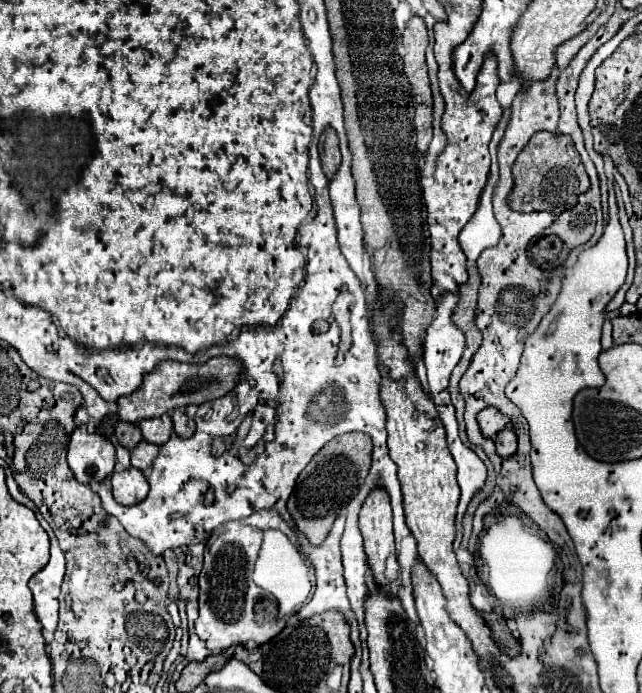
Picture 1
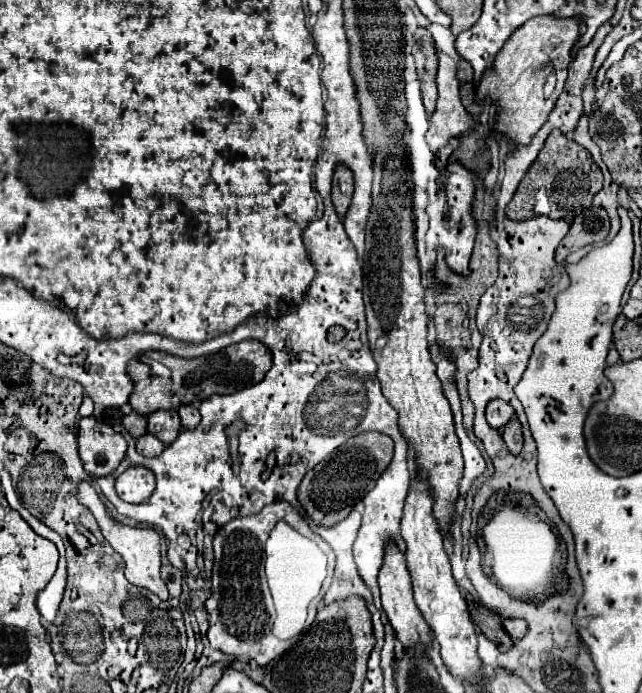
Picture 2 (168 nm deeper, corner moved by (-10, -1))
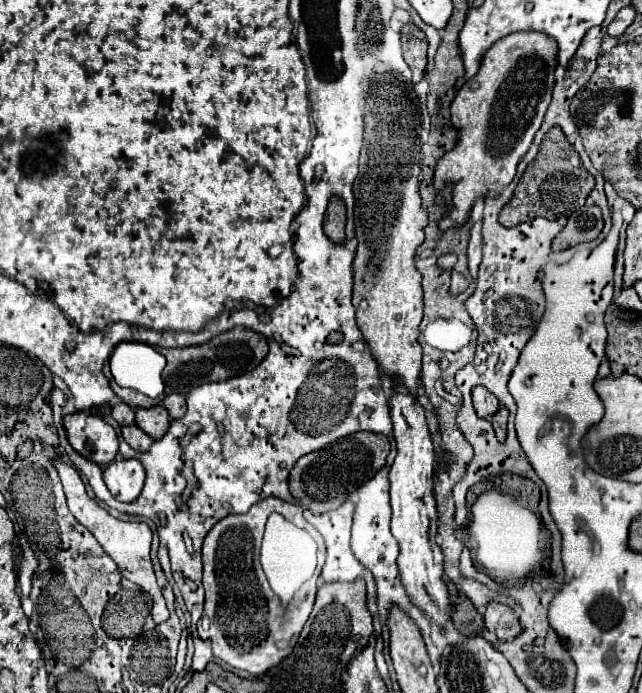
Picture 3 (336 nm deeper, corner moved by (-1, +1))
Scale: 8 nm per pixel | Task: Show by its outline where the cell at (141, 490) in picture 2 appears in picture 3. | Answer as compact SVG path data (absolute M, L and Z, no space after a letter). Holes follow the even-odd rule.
M121 460L121 462L111 462L105 472L103 472L105 484L109 492L119 500L119 502L133 502L145 482L145 468L137 460Z

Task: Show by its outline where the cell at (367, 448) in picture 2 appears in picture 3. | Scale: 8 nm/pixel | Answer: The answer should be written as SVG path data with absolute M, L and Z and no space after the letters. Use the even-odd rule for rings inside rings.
M355 432L351 436L339 438L333 444L305 454L297 460L289 476L289 492L313 514L323 514L337 510L351 492L359 490L361 484L373 478L373 474L385 466L389 454L389 440L383 434L375 432Z

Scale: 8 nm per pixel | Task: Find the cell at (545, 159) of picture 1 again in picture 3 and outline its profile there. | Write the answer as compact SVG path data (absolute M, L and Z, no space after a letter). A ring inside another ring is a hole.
M551 128L541 146L537 158L529 164L529 168L523 172L513 198L503 206L499 212L499 222L503 226L517 226L521 222L529 222L531 216L529 212L533 210L535 216L543 216L547 220L557 220L559 216L565 216L577 208L581 208L589 196L589 192L595 186L595 178L583 168L579 154L575 148L569 144L561 128Z

